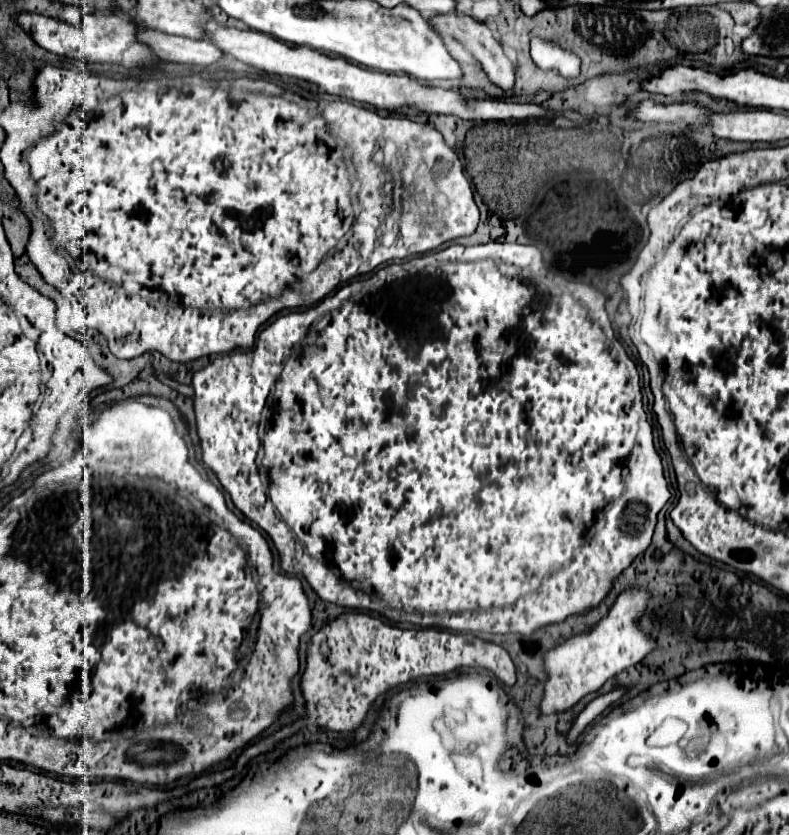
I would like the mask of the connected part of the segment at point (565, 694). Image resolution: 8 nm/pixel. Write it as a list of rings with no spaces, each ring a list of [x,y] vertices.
[[[629,589],[627,593],[621,593],[613,609],[609,611],[609,615],[605,615],[597,627],[581,635],[575,635],[569,641],[547,651],[545,671],[549,679],[545,683],[545,697],[541,701],[543,713],[549,715],[555,711],[567,711],[581,697],[585,697],[587,693],[599,691],[607,679],[615,677],[617,673],[621,673],[623,669],[631,665],[637,665],[639,661],[645,659],[647,653],[655,649],[655,643],[651,641],[651,637],[649,635],[645,637],[635,625],[635,621],[643,615],[649,599],[651,597],[647,593],[637,589]]]

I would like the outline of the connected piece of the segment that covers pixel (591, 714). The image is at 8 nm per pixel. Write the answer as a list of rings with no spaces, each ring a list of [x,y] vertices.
[[[615,689],[615,691],[611,691],[611,693],[605,693],[605,695],[595,697],[595,699],[593,699],[593,701],[579,713],[575,725],[571,727],[571,731],[569,731],[569,735],[567,735],[567,741],[573,743],[573,741],[577,739],[577,735],[587,727],[587,723],[591,723],[595,717],[599,717],[611,703],[615,703],[615,701],[621,699],[623,695],[625,695],[623,689]]]

